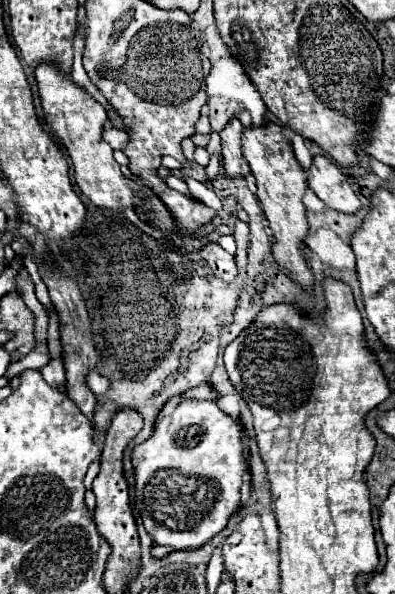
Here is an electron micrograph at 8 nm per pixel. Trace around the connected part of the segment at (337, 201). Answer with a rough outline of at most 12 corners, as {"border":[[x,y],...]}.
{"border":[[324,155],[312,157],[308,187],[330,209],[356,213],[360,199]]}

